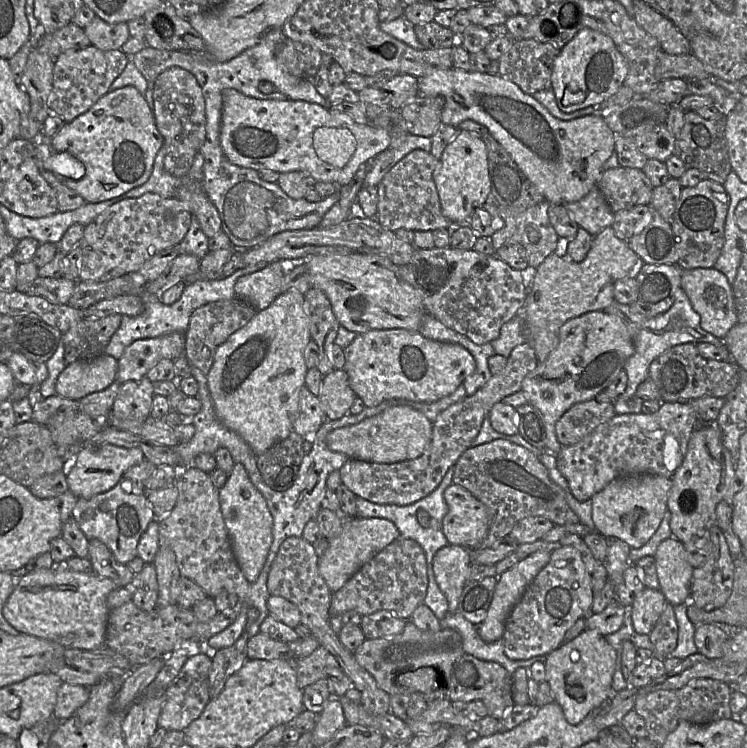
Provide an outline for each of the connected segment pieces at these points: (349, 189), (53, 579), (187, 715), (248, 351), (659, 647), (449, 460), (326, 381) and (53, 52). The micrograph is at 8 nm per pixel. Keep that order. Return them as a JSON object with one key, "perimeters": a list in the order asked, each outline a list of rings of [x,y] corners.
{"perimeters":[[[[369,162],[363,164],[353,180],[342,186],[338,192],[337,202],[328,210],[319,224],[320,228],[329,228],[340,224],[349,217],[365,218],[356,202],[357,194],[363,186]]],[[[65,565],[23,576],[3,607],[3,616],[19,633],[58,640],[67,648],[93,650],[105,645],[110,609],[107,597],[118,586],[97,574],[73,572]]],[[[207,650],[190,657],[179,674],[166,688],[158,726],[167,731],[185,731],[192,721],[197,719],[210,700],[209,672],[212,666],[211,653]]],[[[289,290],[281,293],[268,308],[257,311],[249,323],[215,351],[207,383],[216,416],[241,436],[256,456],[293,432],[300,391],[308,371],[304,352],[310,339],[305,295]]],[[[667,603],[649,637],[656,648],[654,656],[667,658],[675,650],[678,643],[678,624],[671,603]]],[[[529,341],[516,346],[502,371],[492,375],[474,394],[467,395],[439,413],[433,422],[431,441],[422,455],[392,464],[348,460],[340,468],[342,484],[357,497],[376,504],[405,506],[426,497],[439,486],[448,469],[471,447],[492,407],[506,396],[522,390],[525,376],[533,371],[537,364],[536,352]]],[[[344,369],[327,374],[322,379],[318,395],[327,420],[337,420],[349,414],[357,395],[349,385]]],[[[72,22],[52,33],[43,33],[37,39],[37,49],[53,59],[64,52],[84,49],[90,45],[84,29]]]]}

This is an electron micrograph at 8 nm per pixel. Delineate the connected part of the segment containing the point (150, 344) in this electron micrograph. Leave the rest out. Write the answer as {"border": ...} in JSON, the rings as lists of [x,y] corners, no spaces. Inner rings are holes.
{"border":[[[179,332],[135,341],[118,360],[117,381],[123,384],[146,377],[160,360],[175,361],[184,356],[185,345],[185,334]]]}

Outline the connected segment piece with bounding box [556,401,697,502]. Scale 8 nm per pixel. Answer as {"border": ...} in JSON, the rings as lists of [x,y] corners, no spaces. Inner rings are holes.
{"border":[[[689,401],[662,402],[660,409],[653,414],[616,414],[577,444],[562,446],[556,455],[556,465],[567,480],[573,496],[581,502],[590,500],[617,478],[644,474],[671,478],[683,462],[690,436],[696,427],[697,415]]]}

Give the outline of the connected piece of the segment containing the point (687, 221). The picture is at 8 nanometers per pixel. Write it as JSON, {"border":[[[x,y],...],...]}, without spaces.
{"border":[[[710,179],[694,187],[684,187],[677,202],[671,224],[677,252],[677,265],[683,270],[711,268],[724,245],[724,225],[730,197],[723,184]]]}

